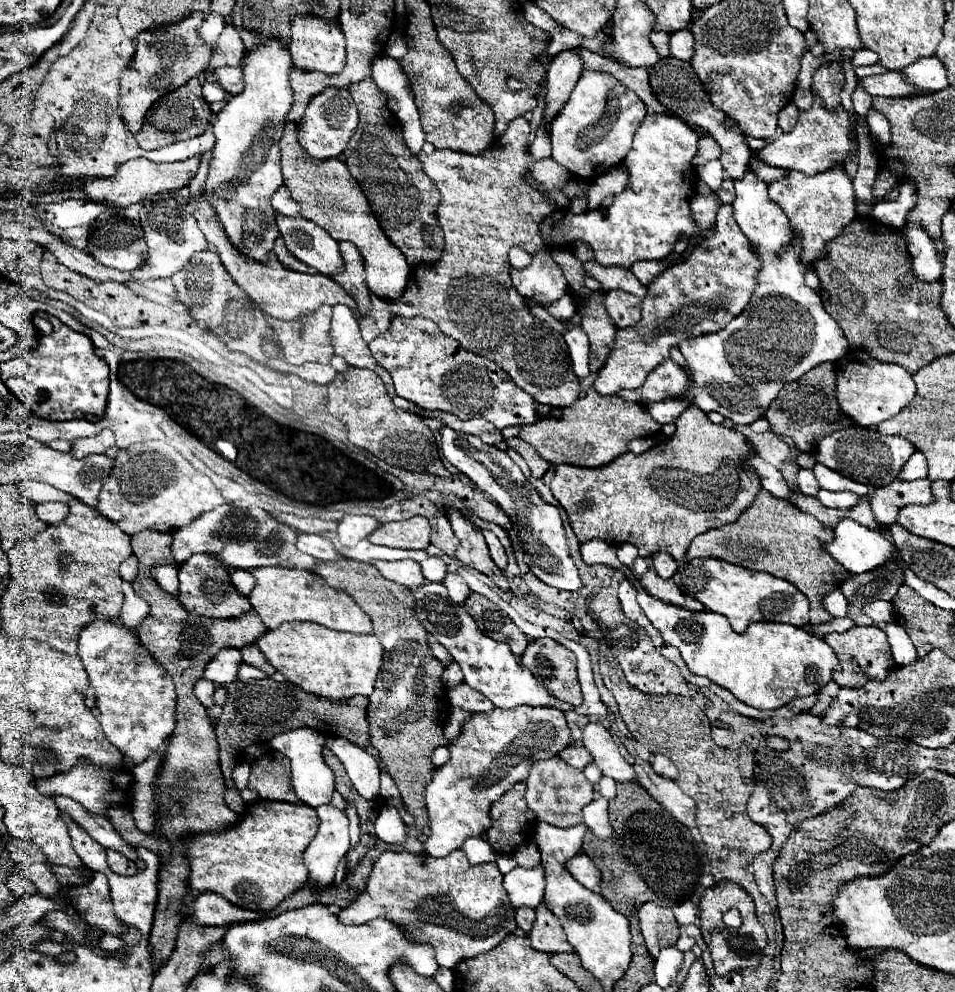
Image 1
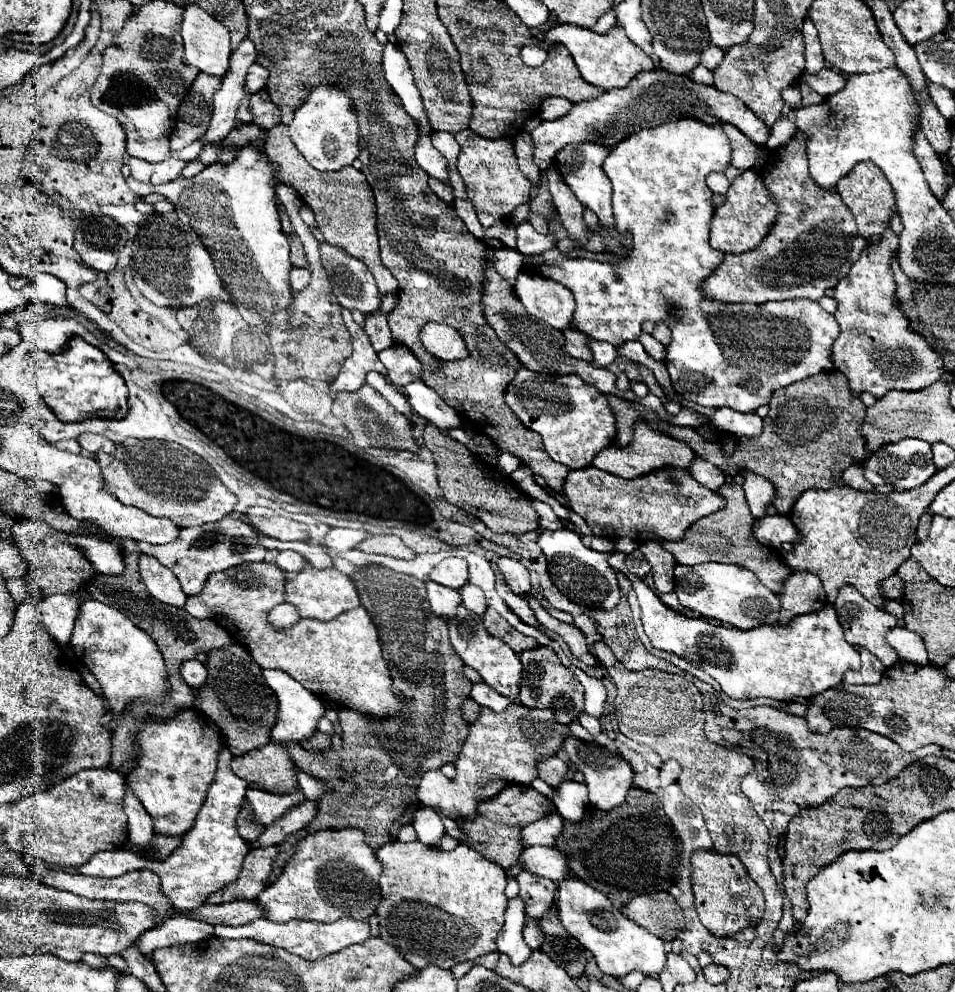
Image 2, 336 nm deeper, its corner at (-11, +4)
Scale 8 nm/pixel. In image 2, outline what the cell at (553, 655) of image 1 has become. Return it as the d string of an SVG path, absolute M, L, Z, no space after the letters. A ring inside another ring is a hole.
M536 647L520 653L522 661L522 681L520 681L520 695L518 701L526 707L536 709L552 709L558 723L572 723L580 717L584 711L584 687L580 687L580 681L576 675L562 665L558 655L552 647Z

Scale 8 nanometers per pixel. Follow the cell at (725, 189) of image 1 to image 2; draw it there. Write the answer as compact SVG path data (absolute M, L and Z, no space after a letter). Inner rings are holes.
M744 171L732 181L726 203L714 211L710 225L710 245L722 253L744 253L760 245L762 237L768 233L776 221L776 205L772 203L760 175L756 171Z

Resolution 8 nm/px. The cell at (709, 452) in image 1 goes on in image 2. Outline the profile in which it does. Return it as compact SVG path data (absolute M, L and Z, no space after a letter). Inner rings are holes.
M596 467L570 471L564 483L564 497L592 529L596 537L620 539L628 537L636 543L644 541L680 541L684 533L702 517L724 507L720 493L698 483L688 469L662 467L636 479L622 479Z

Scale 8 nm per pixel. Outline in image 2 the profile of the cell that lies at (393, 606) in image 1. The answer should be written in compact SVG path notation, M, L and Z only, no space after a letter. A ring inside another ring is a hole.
M366 565L360 567L354 573L354 587L358 589L358 595L362 599L362 605L366 607L368 615L372 617L378 635L380 635L380 645L382 645L382 655L390 667L392 683L396 695L402 699L402 711L396 717L388 719L372 719L364 713L352 711L352 709L340 709L340 725L342 725L342 749L340 751L306 751L300 745L286 745L292 761L296 763L298 769L322 779L324 783L334 787L334 793L324 793L318 799L318 813L308 825L308 829L292 833L284 843L278 845L280 855L276 857L273 865L274 879L280 877L284 863L294 855L294 849L298 845L298 839L322 831L322 829L362 829L366 835L366 843L378 851L384 843L392 843L398 837L398 829L412 823L414 813L418 809L418 799L416 791L422 779L422 773L428 769L440 769L444 763L454 763L462 741L468 735L468 723L462 719L462 701L470 693L472 683L466 679L462 667L462 659L456 655L456 651L450 645L448 639L448 625L444 619L438 615L432 615L432 609L428 607L426 599L426 587L424 581L406 575L406 573L396 573L388 567L380 565ZM340 769L346 771L346 777L342 779ZM342 779L342 781L340 781Z

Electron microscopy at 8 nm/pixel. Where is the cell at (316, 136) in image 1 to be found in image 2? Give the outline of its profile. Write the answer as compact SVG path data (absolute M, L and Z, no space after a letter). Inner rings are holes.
M340 85L314 87L288 125L290 137L306 161L318 171L338 171L358 157L358 121L352 99Z

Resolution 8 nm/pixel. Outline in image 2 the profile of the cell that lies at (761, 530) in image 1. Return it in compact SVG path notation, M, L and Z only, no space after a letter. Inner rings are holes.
M724 483L718 489L718 493L726 499L724 509L720 509L708 517L698 519L690 527L690 531L684 535L682 541L666 541L662 545L682 565L698 565L698 563L716 561L716 563L734 563L734 565L746 567L748 571L752 571L758 577L760 583L764 583L772 591L780 593L780 587L784 587L784 579L788 579L788 575L792 575L792 569L788 565L784 565L780 557L768 557L768 547L764 547L762 543L756 543L756 539L752 535L752 521L754 519L750 515L742 485Z

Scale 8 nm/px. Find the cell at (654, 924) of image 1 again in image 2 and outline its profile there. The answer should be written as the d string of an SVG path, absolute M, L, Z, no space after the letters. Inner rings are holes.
M664 891L634 897L622 907L622 913L664 941L676 939L686 925L682 907Z

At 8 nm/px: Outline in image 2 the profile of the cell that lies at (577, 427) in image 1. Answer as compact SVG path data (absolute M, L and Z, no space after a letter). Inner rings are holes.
M636 421L636 425L634 425L634 439L632 439L630 447L620 449L616 445L608 445L606 449L602 449L596 455L592 465L602 469L602 471L606 471L606 473L618 475L618 477L634 479L634 477L646 475L646 473L650 473L654 469L660 469L664 465L676 465L676 467L688 469L692 459L694 459L694 451L688 445L684 445L684 441L672 439L670 435L664 435L662 431L650 427L646 421Z

